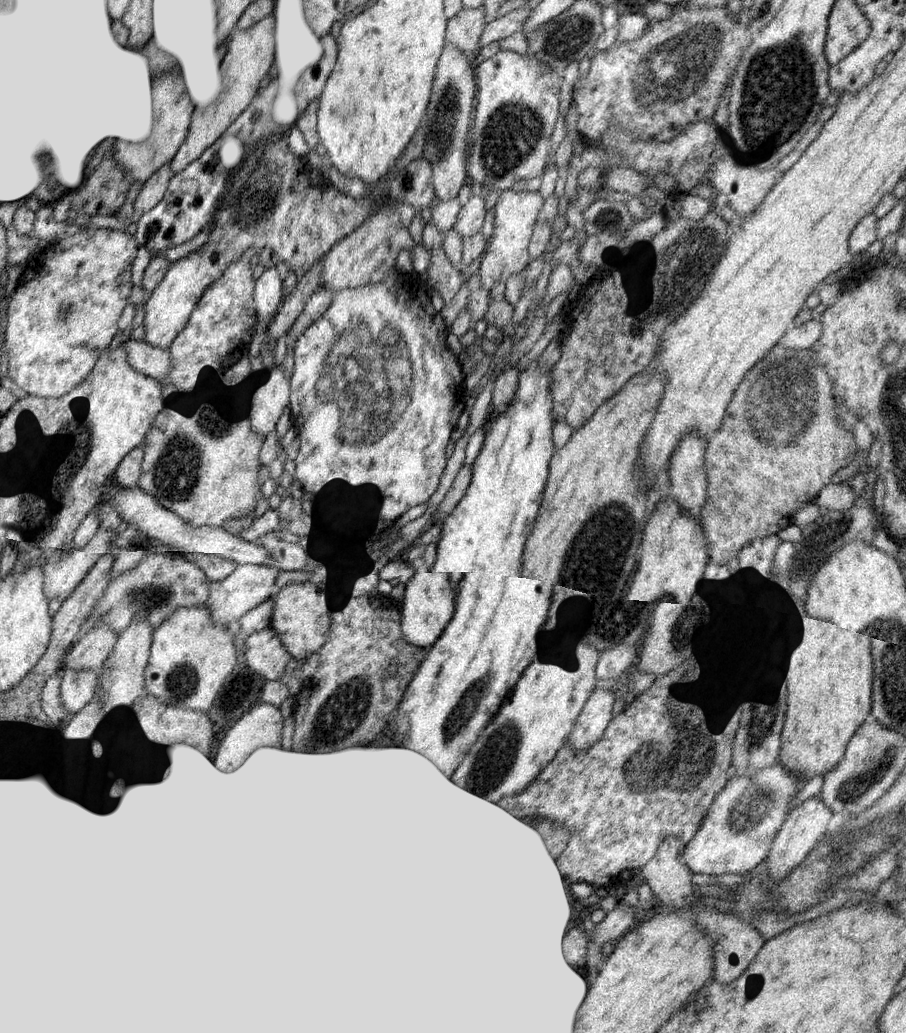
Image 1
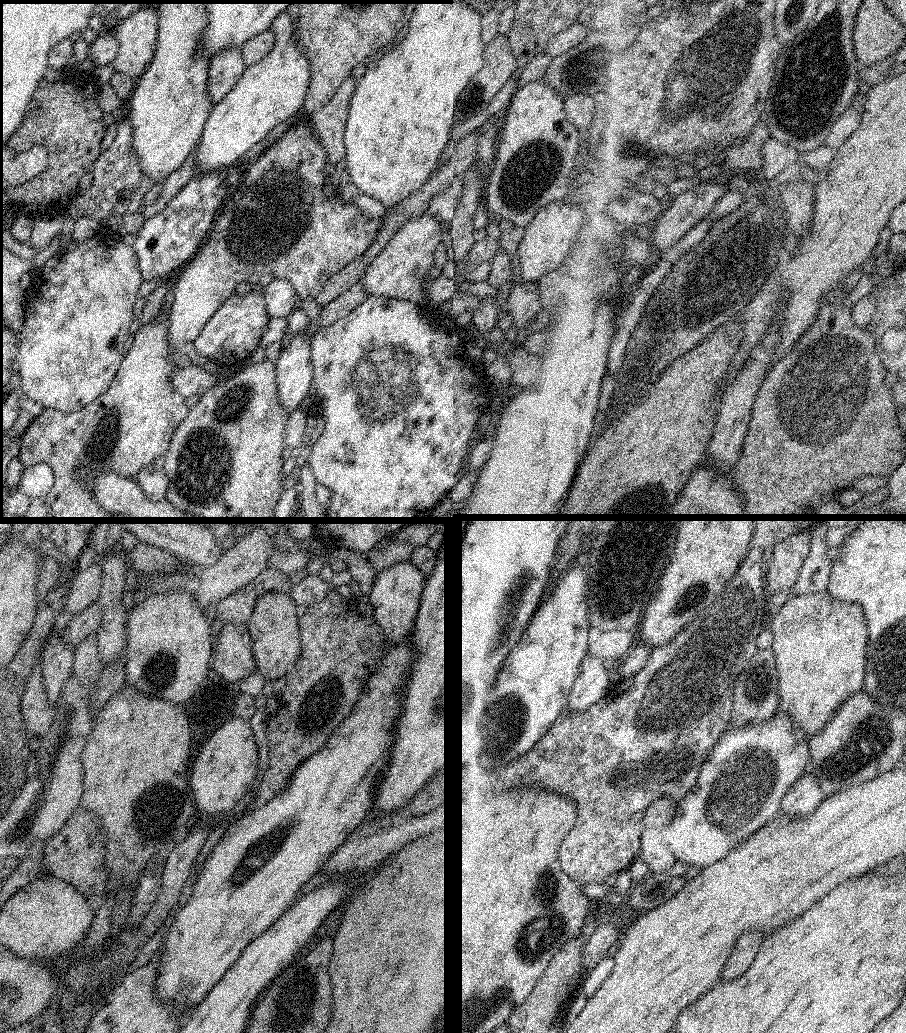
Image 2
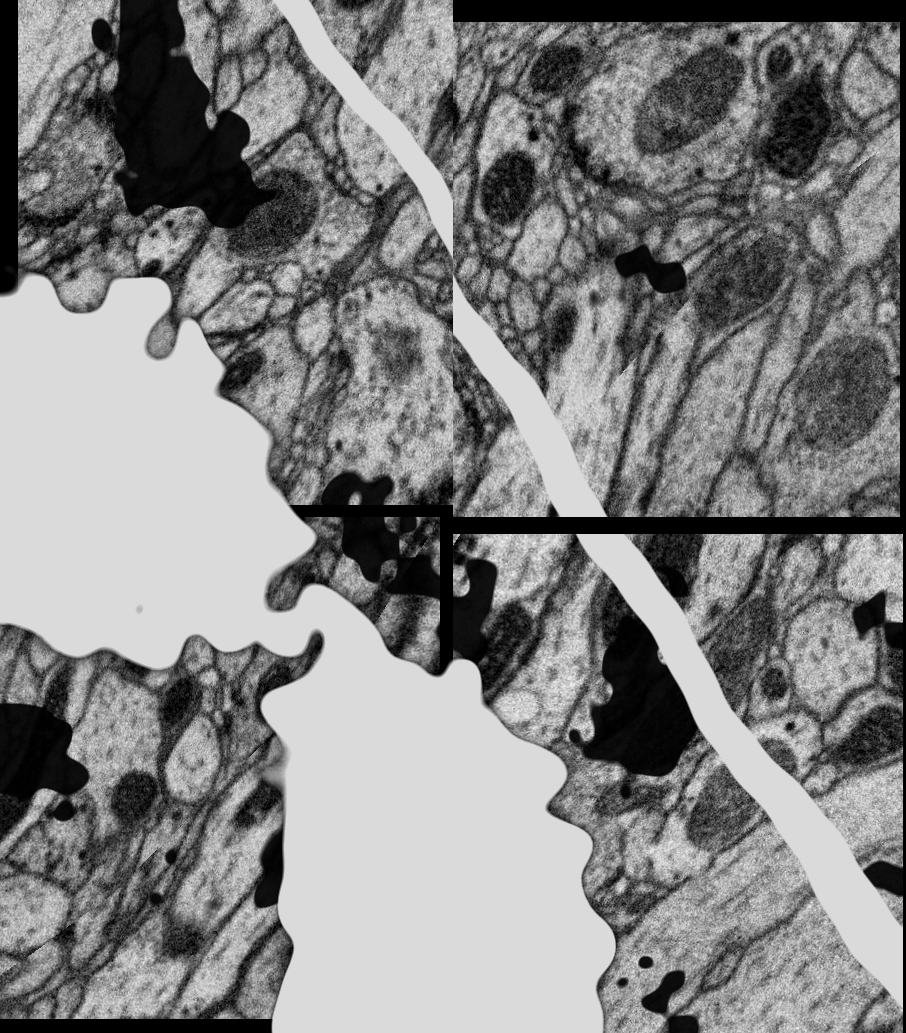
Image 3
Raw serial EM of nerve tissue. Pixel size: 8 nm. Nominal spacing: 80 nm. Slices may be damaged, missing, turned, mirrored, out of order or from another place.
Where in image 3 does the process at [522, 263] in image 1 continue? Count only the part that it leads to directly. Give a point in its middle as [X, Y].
[538, 248]

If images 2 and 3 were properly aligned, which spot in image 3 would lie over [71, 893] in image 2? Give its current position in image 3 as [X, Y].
[47, 886]

